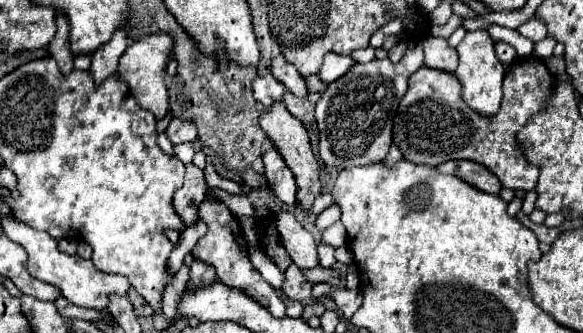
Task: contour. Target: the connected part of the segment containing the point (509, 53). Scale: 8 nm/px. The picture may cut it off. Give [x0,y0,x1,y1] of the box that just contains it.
[496,42,516,64]

